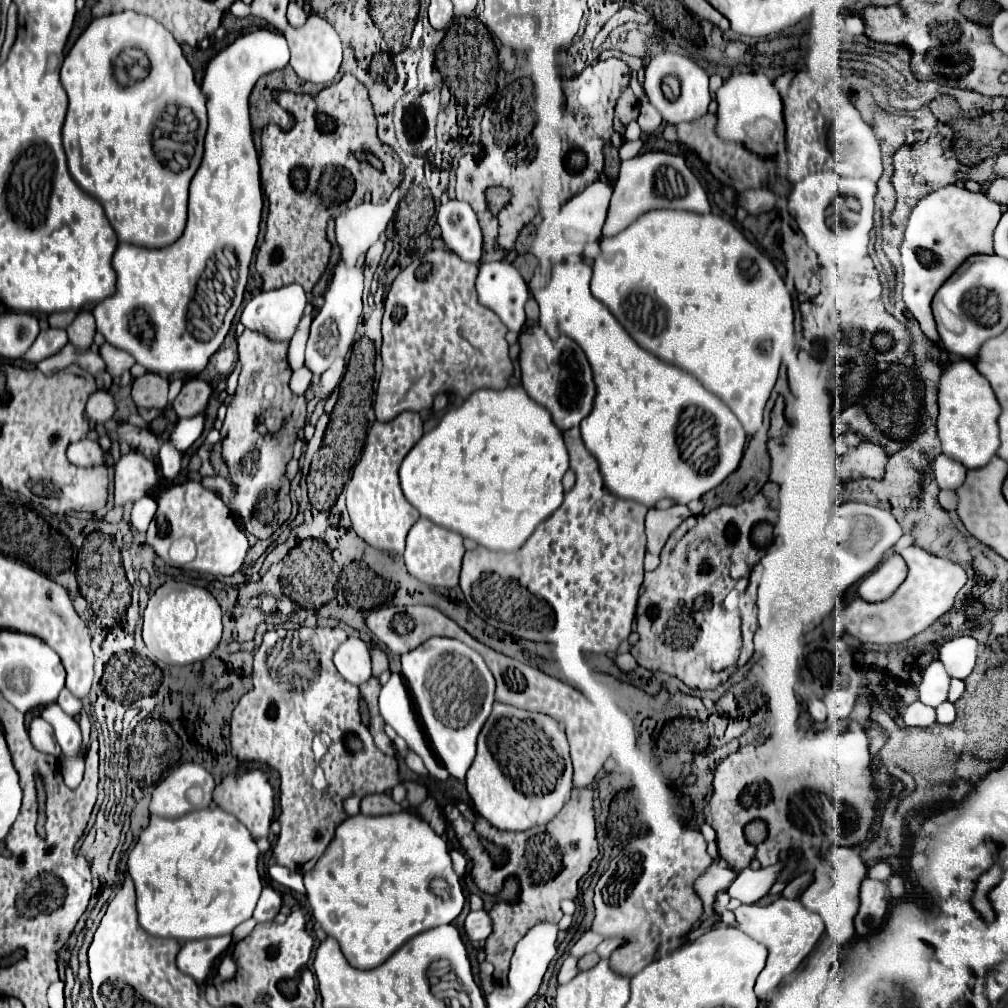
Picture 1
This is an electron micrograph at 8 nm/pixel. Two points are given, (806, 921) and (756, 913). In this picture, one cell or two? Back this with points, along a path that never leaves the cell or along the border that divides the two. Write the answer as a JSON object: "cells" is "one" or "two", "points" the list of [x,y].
{"cells":"one","points":[[781,918]]}

